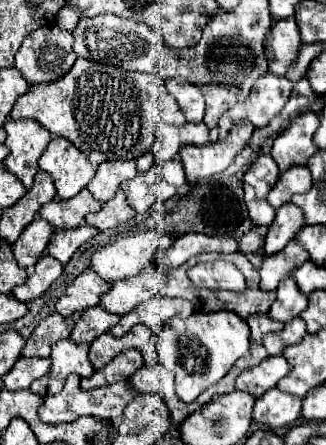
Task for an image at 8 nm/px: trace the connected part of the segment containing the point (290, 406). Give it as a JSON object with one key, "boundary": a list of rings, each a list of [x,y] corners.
{"boundary":[[[278,388],[268,390],[254,404],[254,420],[266,428],[290,426],[302,412],[302,398],[286,394]]]}

